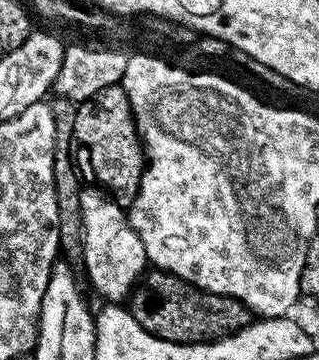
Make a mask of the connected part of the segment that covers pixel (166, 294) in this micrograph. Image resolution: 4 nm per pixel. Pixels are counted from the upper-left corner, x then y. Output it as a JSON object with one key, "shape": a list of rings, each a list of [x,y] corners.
{"shape":[[[151,268],[134,286],[134,292],[128,298],[128,310],[144,331],[176,344],[220,340],[252,321],[252,310],[240,299],[201,289],[175,273],[155,268]]]}

